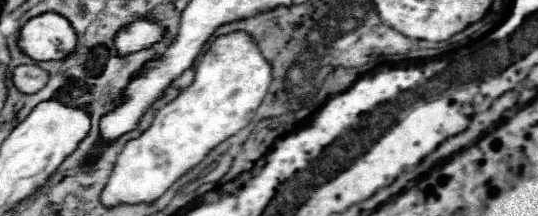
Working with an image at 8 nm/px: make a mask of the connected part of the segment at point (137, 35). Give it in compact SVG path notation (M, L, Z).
M136 19L128 29L118 33L116 49L120 55L128 55L128 53L134 53L142 47L150 47L162 35L164 35L164 31L158 23L152 23L148 19Z

